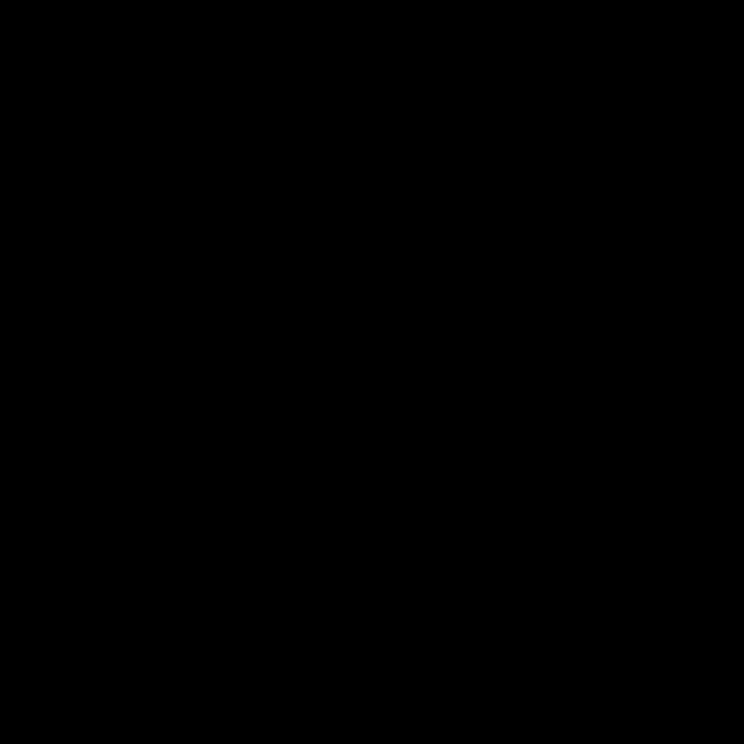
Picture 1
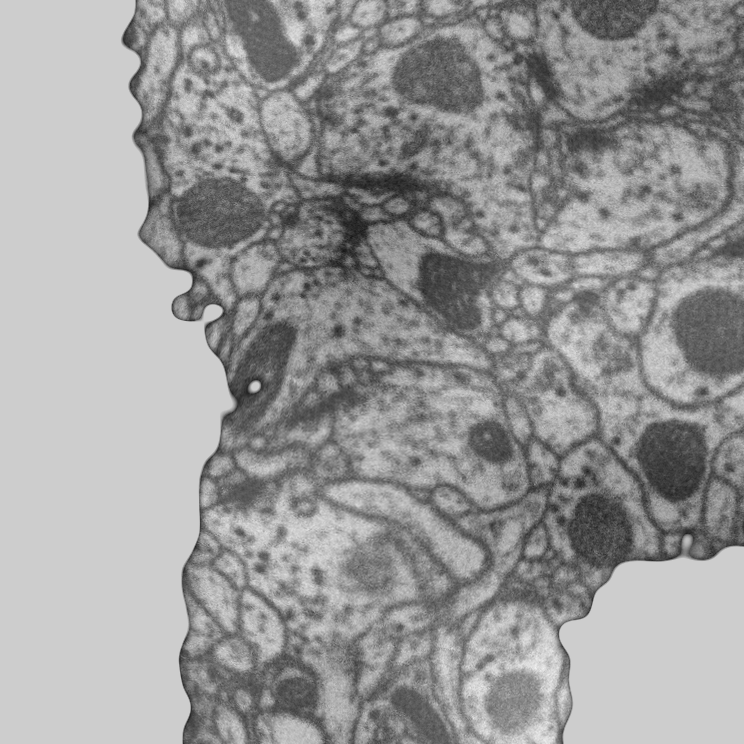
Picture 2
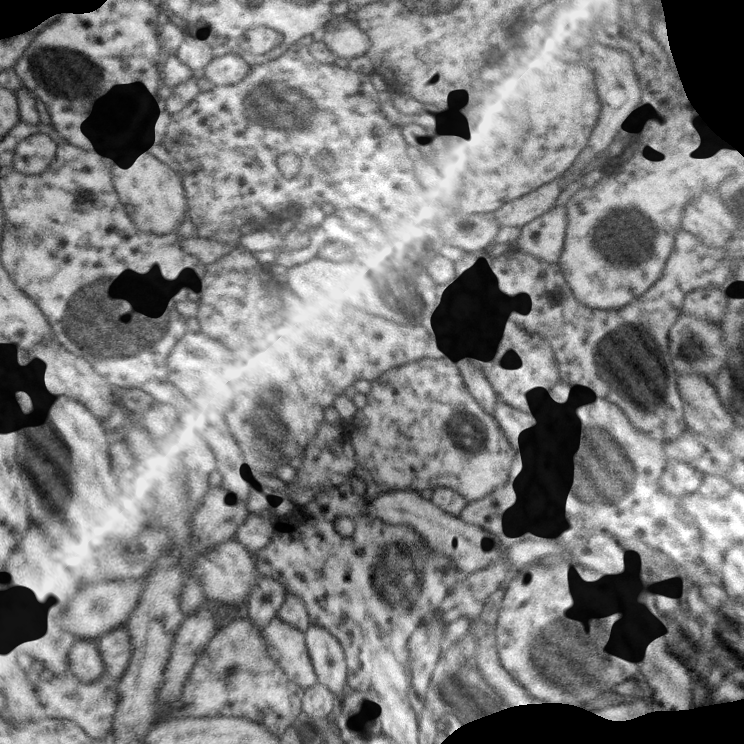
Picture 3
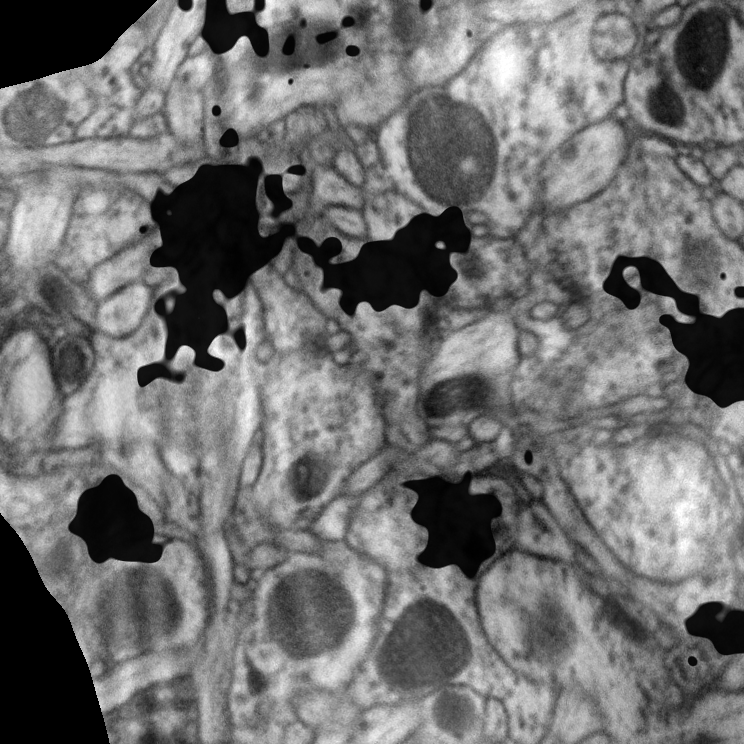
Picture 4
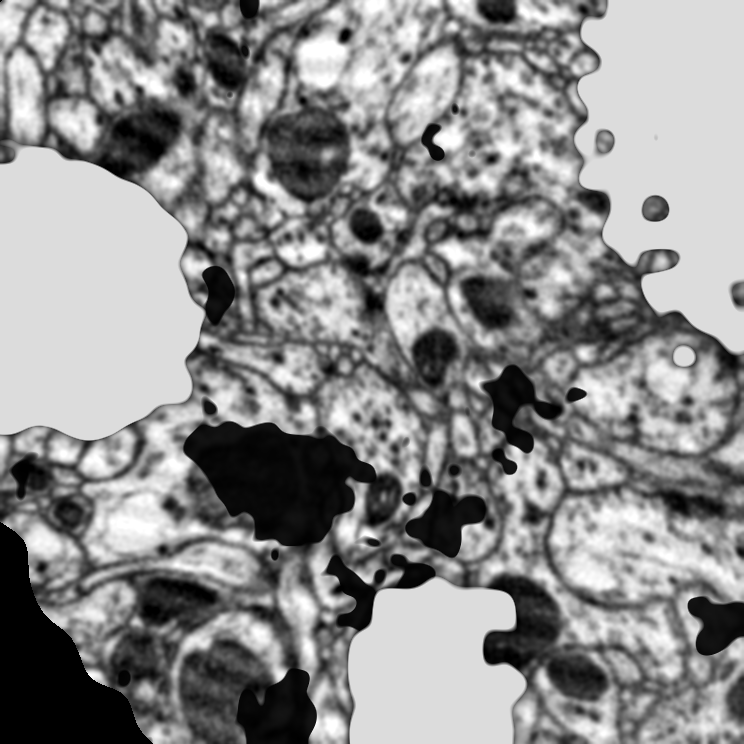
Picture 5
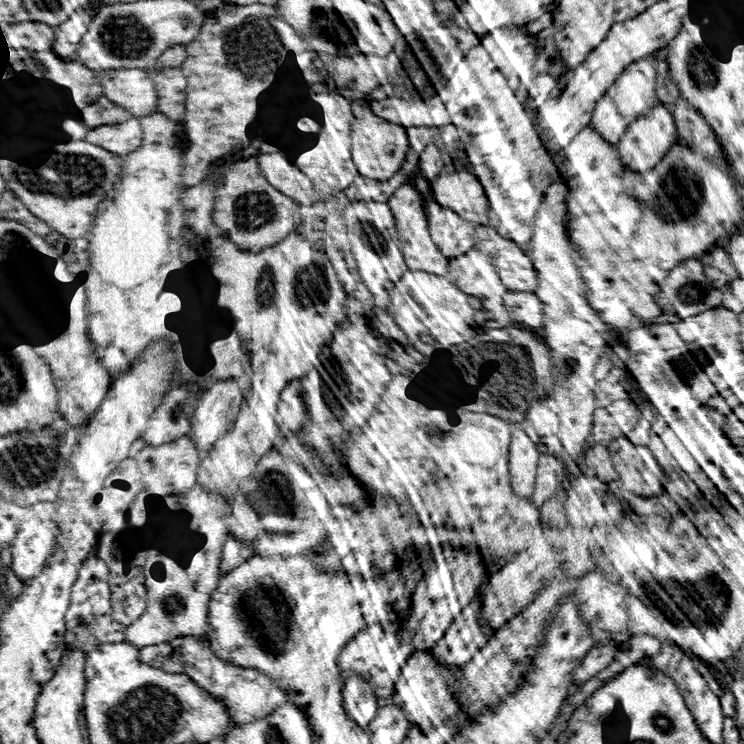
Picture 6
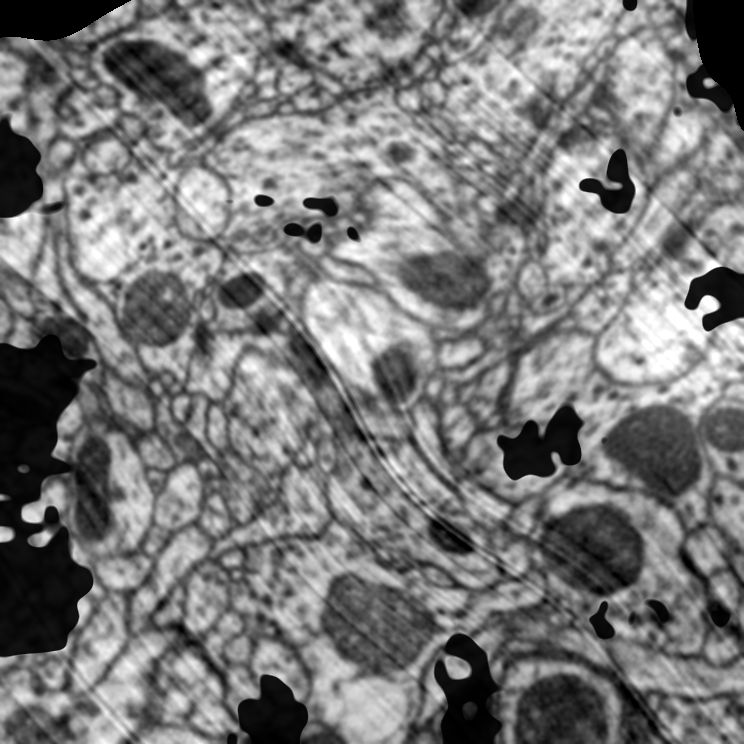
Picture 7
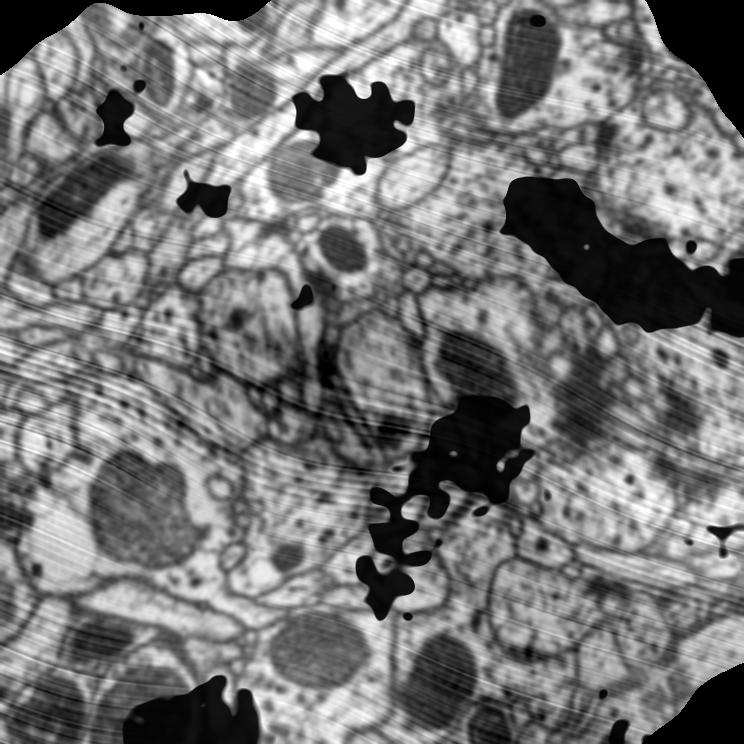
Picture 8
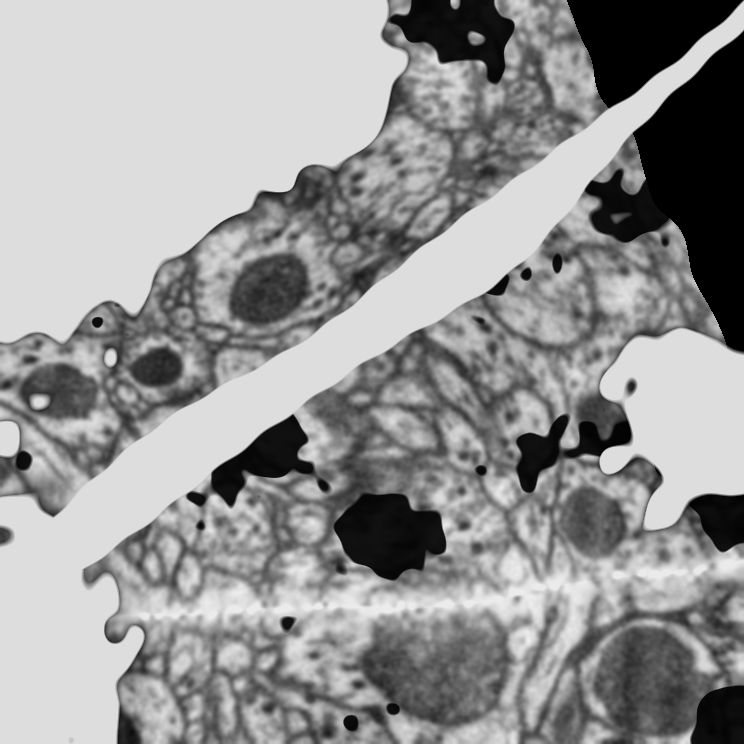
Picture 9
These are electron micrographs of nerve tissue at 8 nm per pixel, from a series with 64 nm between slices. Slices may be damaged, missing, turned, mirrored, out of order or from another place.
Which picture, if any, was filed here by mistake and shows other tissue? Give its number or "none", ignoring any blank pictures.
6

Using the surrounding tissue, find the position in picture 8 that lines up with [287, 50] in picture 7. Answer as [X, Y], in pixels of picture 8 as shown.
[609, 133]

